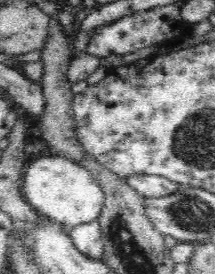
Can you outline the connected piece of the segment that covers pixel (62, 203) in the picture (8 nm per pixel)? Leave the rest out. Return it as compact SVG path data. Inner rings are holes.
M60 156L29 158L23 173L21 191L26 202L40 215L69 229L98 219L105 193L87 169Z

